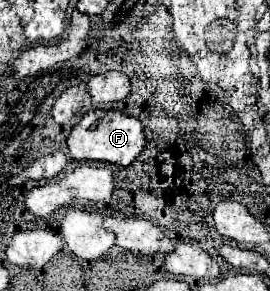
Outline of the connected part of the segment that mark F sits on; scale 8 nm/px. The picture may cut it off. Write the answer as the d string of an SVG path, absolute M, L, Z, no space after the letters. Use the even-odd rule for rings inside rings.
M89 111L71 131L69 139L69 155L73 159L87 161L109 161L115 165L131 165L145 147L145 131L139 119L121 113L121 111Z

